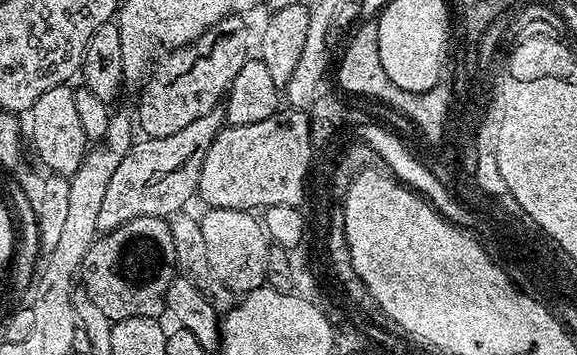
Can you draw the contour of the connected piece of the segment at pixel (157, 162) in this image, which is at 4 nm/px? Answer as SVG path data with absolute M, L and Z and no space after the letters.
M216 108L210 110L205 116L197 116L197 120L193 120L193 124L181 128L181 132L173 132L173 136L165 136L164 138L144 137L143 142L136 141L130 152L121 160L121 164L117 164L117 172L113 172L113 176L109 179L109 188L105 192L99 215L97 215L99 231L112 230L141 216L170 219L180 213L186 207L183 205L191 197L193 199L196 197L201 180L201 164L205 164L205 156L224 125L224 111Z

